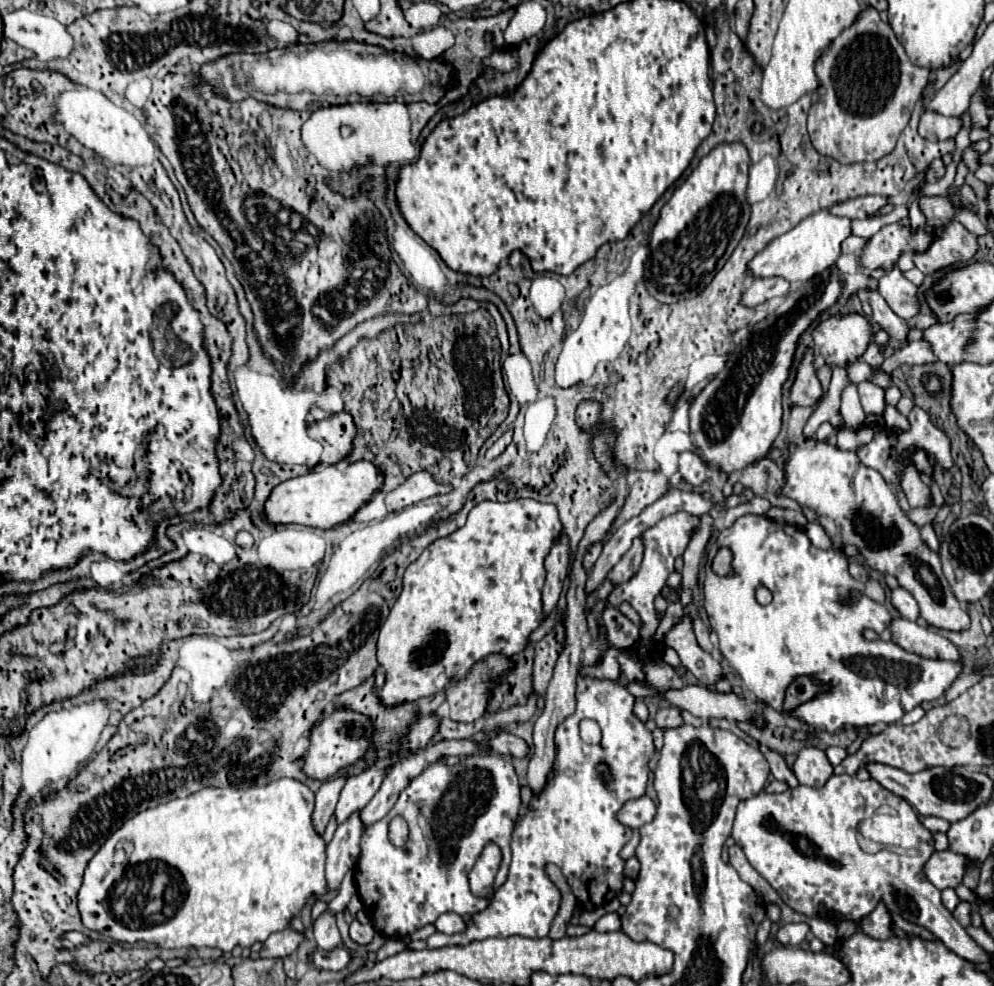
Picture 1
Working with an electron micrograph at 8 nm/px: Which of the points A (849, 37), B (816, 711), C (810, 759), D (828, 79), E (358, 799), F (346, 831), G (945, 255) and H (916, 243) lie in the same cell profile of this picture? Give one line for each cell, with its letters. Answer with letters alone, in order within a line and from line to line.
A D
B
C
E
F
G
H

